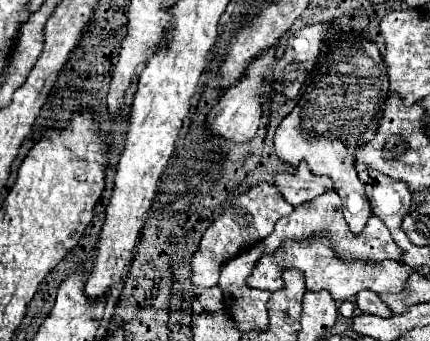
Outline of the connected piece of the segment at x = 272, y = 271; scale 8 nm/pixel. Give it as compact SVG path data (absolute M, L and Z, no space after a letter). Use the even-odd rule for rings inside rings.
M325 237L319 239L307 239L307 241L285 241L273 255L263 255L257 265L255 271L251 273L251 277L247 279L249 287L257 287L257 289L265 289L265 291L277 291L281 289L283 277L281 273L285 269L299 269L305 275L305 287L309 291L321 291L327 289L335 301L345 301L353 295L357 295L363 289L369 289L377 295L381 293L399 293L405 287L407 277L413 273L413 269L405 263L397 263L397 261L383 261L381 265L369 265L367 261L351 261L351 263L343 263L333 251L331 245Z

